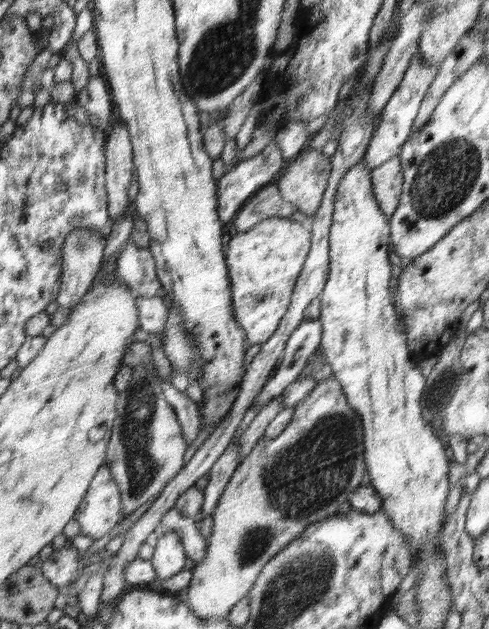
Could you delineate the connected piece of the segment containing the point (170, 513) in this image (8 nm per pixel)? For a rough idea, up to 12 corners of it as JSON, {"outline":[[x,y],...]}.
{"outline":[[172,507],[158,528],[174,530],[195,565],[205,558],[207,541],[197,520]]}

